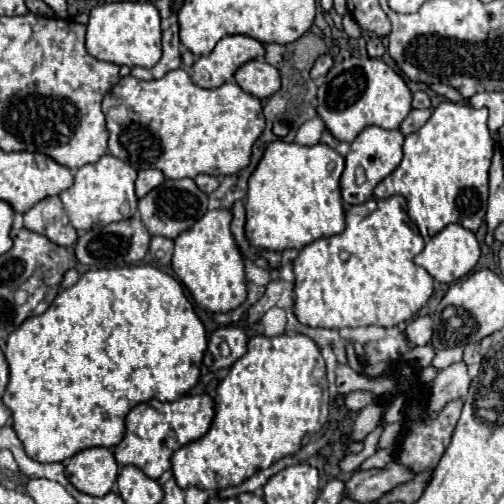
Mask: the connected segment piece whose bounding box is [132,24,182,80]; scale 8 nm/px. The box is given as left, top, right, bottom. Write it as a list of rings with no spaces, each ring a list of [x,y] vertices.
[[[172,24],[162,32],[162,58],[156,66],[152,68],[132,68],[132,76],[140,80],[154,80],[162,78],[166,72],[180,68],[182,58],[180,58],[180,38],[178,38],[178,24]]]

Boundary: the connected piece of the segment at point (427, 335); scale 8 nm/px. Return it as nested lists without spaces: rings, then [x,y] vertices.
[[[418,316],[418,318],[410,320],[408,326],[406,326],[406,334],[408,334],[408,340],[414,346],[428,344],[430,338],[432,338],[432,320],[430,320],[430,316]]]

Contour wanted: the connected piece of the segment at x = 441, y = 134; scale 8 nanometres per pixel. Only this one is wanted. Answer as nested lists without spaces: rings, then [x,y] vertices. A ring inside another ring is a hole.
[[[440,102],[428,122],[406,136],[400,166],[374,188],[374,196],[404,196],[406,212],[424,238],[432,238],[446,224],[462,224],[476,232],[486,214],[488,170],[494,150],[486,120],[486,108],[476,110],[464,102]]]

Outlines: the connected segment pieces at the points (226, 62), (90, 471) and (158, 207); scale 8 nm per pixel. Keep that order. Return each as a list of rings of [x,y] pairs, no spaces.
[[[226,36],[222,38],[214,50],[206,56],[200,56],[194,66],[190,68],[190,78],[200,88],[218,88],[224,82],[232,80],[234,72],[250,62],[262,60],[266,54],[262,42],[250,36]]]
[[[86,448],[70,458],[66,476],[76,490],[90,496],[104,496],[116,482],[118,464],[108,448]]]
[[[180,178],[180,180],[164,180],[162,186],[148,192],[142,200],[138,200],[138,212],[140,220],[146,226],[146,230],[152,236],[166,236],[176,238],[180,232],[188,230],[198,222],[208,206],[208,196],[196,186],[192,178]]]

